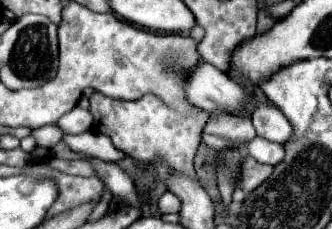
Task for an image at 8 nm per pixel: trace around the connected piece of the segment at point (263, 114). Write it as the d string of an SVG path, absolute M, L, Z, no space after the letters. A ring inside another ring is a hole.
M258 103L252 115L252 123L256 127L256 133L268 141L276 141L280 145L292 141L294 129L290 121L284 117L284 113L280 113L280 109L274 105Z

